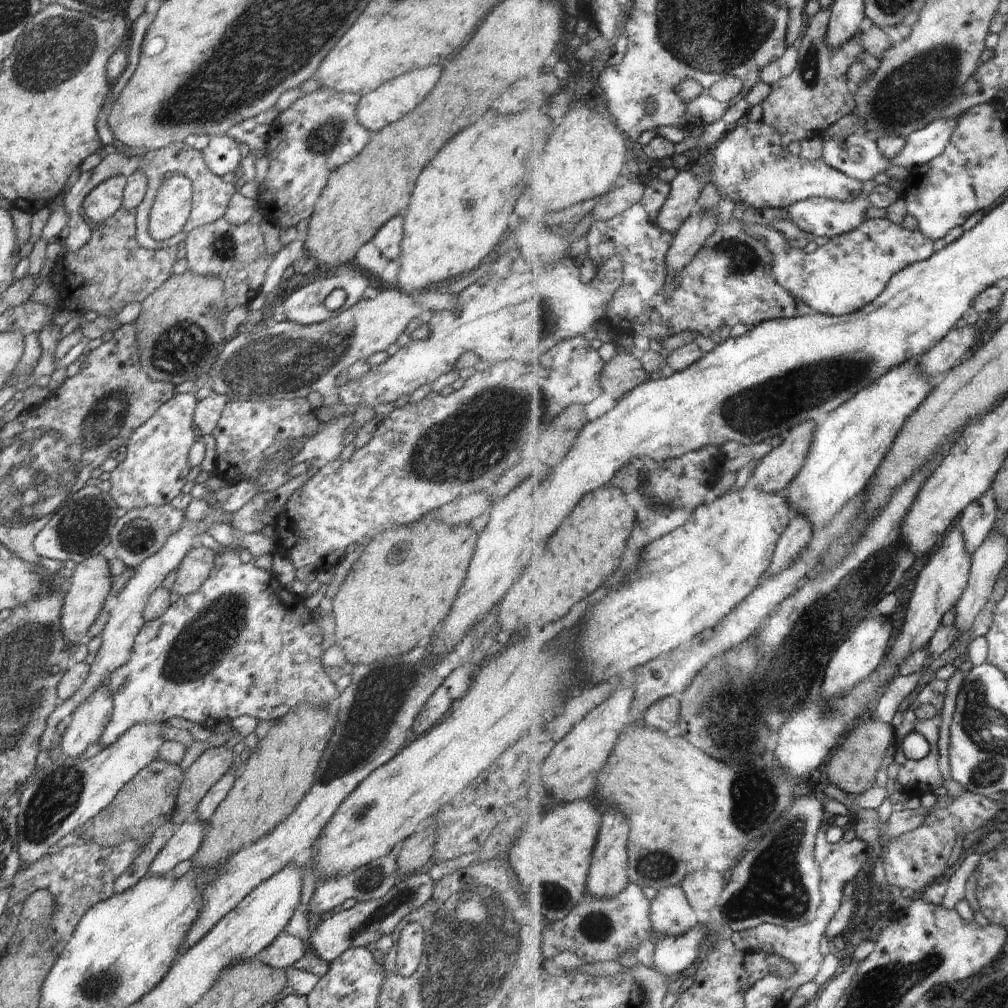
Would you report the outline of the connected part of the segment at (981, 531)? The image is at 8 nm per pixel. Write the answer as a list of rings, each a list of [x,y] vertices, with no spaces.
[[[991,491],[983,499],[976,500],[964,512],[959,526],[967,536],[967,548],[973,556],[996,528],[999,522],[1000,508],[994,492]]]

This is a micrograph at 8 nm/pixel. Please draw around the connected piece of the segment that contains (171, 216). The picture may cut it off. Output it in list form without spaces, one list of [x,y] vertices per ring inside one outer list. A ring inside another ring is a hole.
[[[176,174],[163,180],[150,212],[149,234],[153,240],[170,239],[183,230],[192,207],[191,181]]]

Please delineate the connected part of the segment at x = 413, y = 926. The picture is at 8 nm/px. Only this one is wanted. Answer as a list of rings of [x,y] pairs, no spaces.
[[[408,923],[399,940],[398,972],[400,977],[410,977],[418,970],[424,953],[424,932],[417,923]]]

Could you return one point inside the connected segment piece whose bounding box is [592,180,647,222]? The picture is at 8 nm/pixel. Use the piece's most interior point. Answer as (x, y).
(627, 194)

